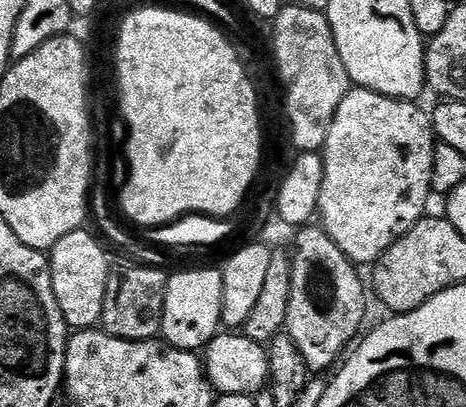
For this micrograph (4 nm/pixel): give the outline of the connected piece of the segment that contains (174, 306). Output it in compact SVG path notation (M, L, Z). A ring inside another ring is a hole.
M193 268L190 272L173 272L167 282L167 294L163 306L161 336L171 348L197 352L218 335L223 306L223 278L221 268Z

